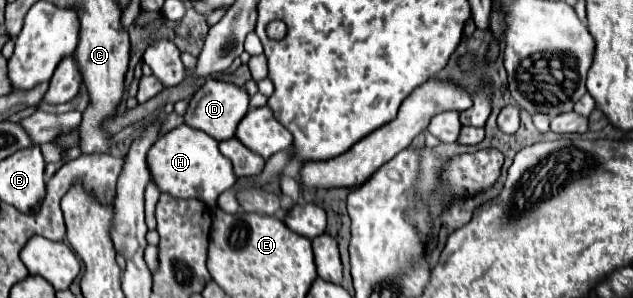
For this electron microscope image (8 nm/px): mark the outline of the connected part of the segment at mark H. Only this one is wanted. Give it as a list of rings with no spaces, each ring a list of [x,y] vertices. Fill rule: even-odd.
[[[180,125],[156,139],[152,151],[148,151],[148,169],[160,193],[176,199],[200,199],[208,207],[214,207],[218,195],[236,183],[232,163],[218,151],[218,141],[188,125]]]

